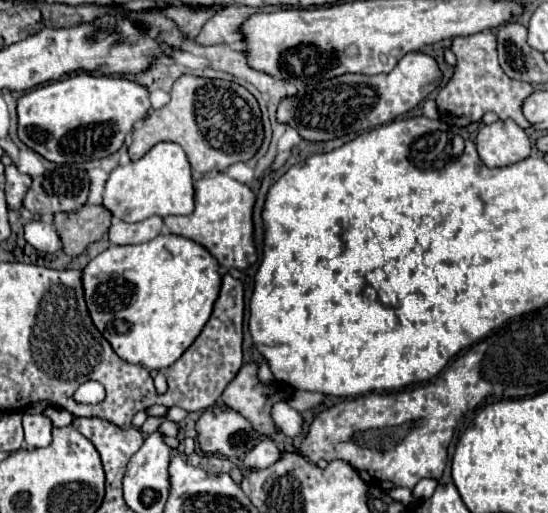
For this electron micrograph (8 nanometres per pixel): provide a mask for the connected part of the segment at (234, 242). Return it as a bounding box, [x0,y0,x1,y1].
[165,173,257,269]

